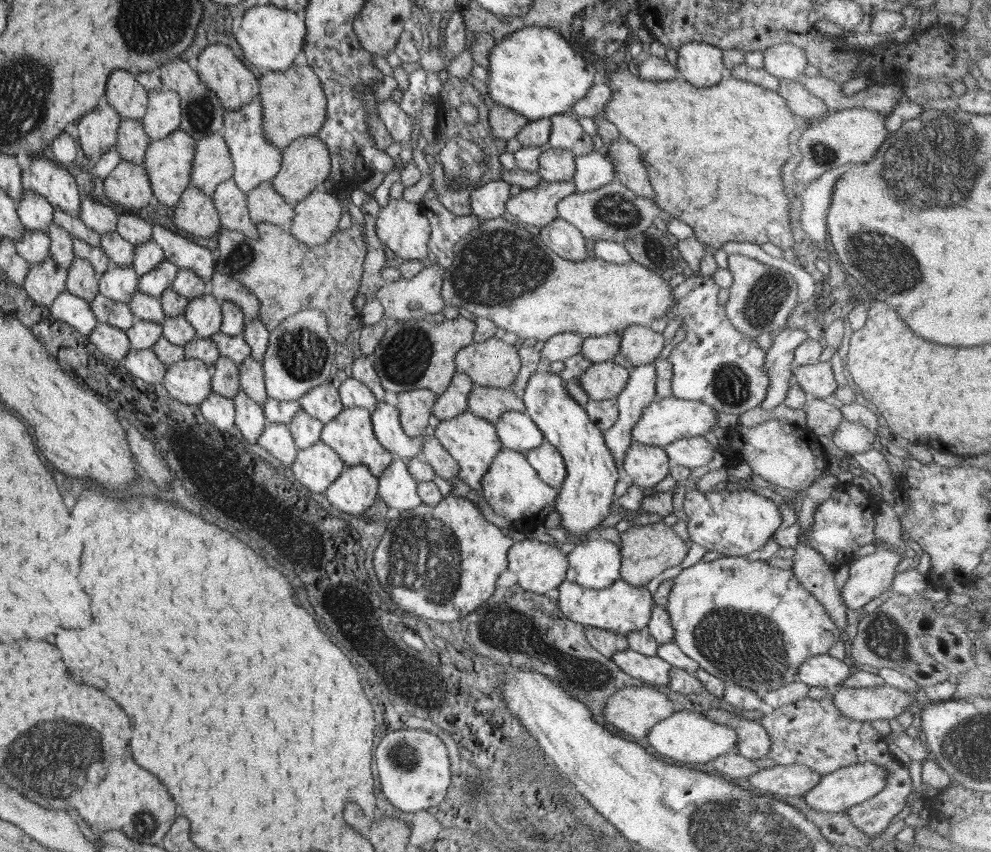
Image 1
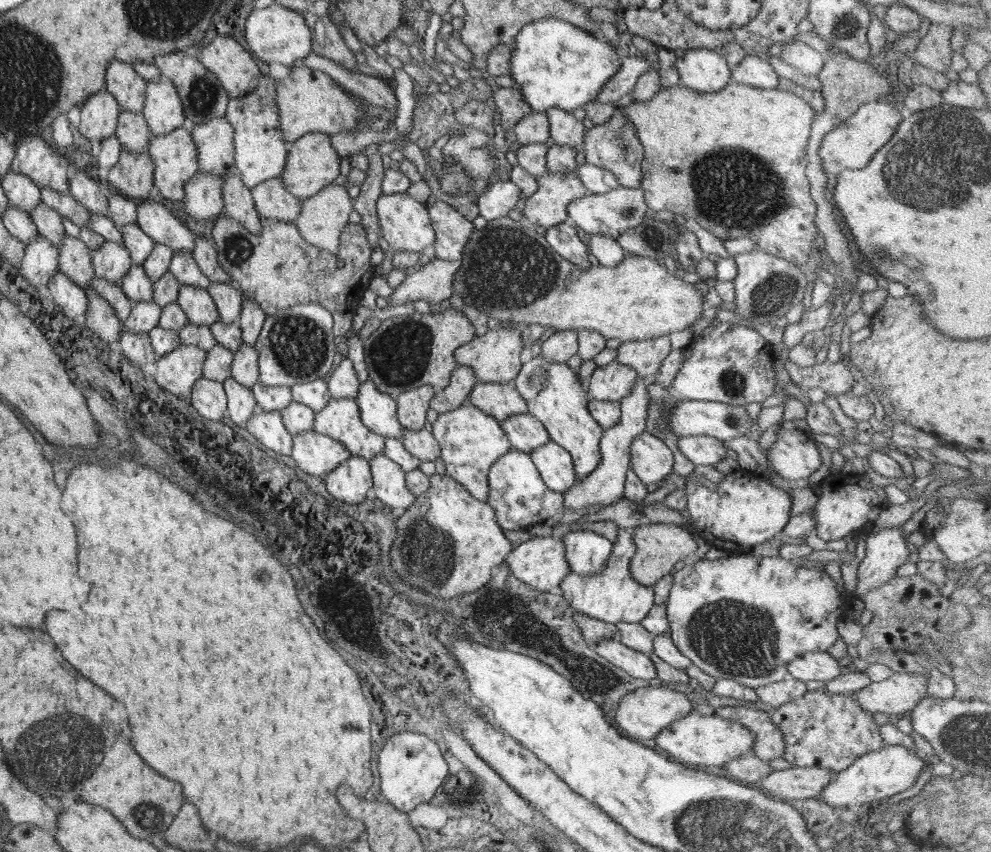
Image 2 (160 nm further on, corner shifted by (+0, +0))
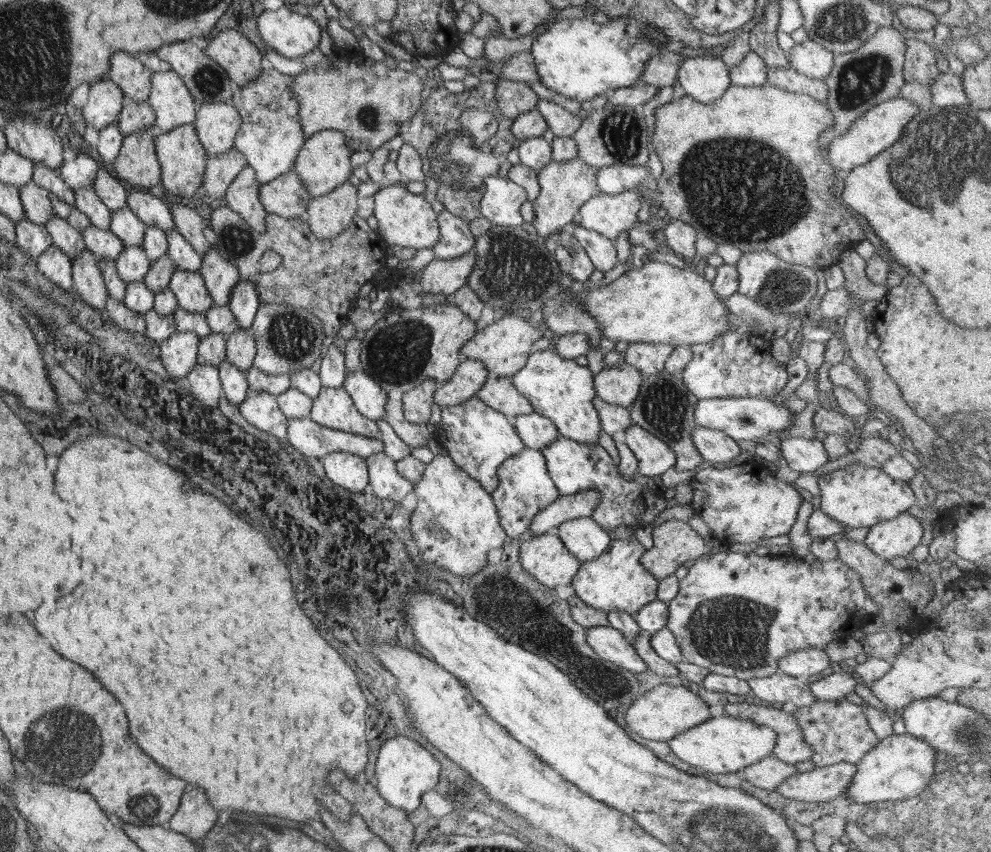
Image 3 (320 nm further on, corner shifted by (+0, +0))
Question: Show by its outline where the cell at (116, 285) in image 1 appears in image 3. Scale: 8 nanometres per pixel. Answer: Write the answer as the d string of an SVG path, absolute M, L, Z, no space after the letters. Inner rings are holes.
M88 225L83 228L82 233L86 248L95 256L97 262L105 258L115 261L124 248L123 242L110 229L102 230Z

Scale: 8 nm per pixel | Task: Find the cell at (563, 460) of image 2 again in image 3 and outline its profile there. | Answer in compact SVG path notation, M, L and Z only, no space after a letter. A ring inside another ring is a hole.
M560 437L553 444L541 449L546 459L548 474L554 481L560 495L578 494L591 488L597 488L601 497L591 517L605 531L618 526L646 526L652 523L663 510L666 510L666 499L658 492L645 487L643 483L625 479L606 450L599 444L578 444L574 440Z

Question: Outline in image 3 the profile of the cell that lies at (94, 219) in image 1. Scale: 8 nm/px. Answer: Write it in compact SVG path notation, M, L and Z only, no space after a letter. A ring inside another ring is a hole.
M78 152L72 160L66 160L62 164L59 174L61 179L66 182L66 186L75 192L80 188L86 188L86 186L88 188L94 186L99 165L90 156Z

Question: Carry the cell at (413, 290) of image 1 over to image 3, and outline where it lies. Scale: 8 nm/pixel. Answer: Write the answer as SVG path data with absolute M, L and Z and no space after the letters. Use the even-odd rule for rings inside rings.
M473 249L458 258L435 258L422 270L420 295L431 293L448 297L460 290L467 283L476 261Z

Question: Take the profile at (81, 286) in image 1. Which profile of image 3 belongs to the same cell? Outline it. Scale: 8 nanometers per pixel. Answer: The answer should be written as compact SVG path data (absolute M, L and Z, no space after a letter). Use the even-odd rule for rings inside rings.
M55 213L45 227L53 243L71 258L71 262L86 248L83 233L70 226L66 220L58 218Z

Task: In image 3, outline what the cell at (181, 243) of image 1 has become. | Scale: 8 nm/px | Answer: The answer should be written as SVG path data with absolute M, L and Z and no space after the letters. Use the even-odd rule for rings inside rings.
M129 188L127 206L147 226L161 228L164 232L168 229L176 229L170 207L144 189Z

